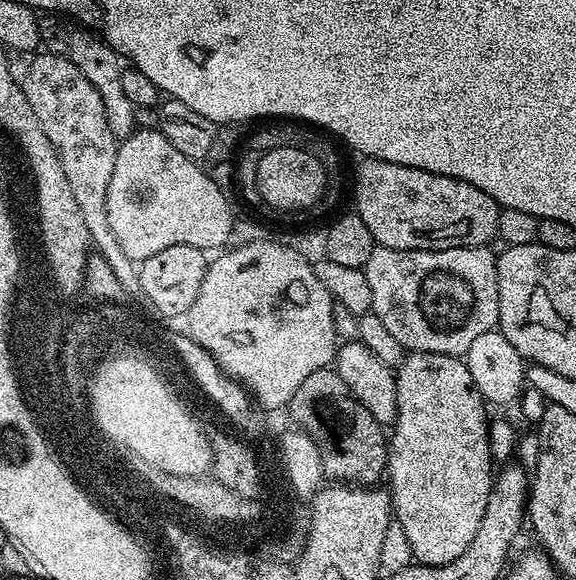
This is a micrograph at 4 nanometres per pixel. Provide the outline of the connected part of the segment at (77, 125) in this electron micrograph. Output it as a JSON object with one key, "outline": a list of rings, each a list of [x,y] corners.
{"outline":[[[43,50],[28,60],[31,61],[27,64],[27,73],[21,76],[25,97],[59,156],[61,166],[65,166],[65,178],[69,178],[69,186],[73,186],[73,198],[77,198],[77,208],[81,210],[81,218],[85,218],[91,243],[98,255],[112,267],[121,286],[130,294],[138,293],[139,270],[136,261],[131,260],[125,250],[121,250],[113,230],[109,230],[109,218],[105,210],[105,194],[113,174],[117,147],[113,130],[109,130],[105,102],[101,102],[101,94],[97,94],[93,82],[89,82],[89,78],[85,78],[85,74],[77,70],[69,58]]]}

